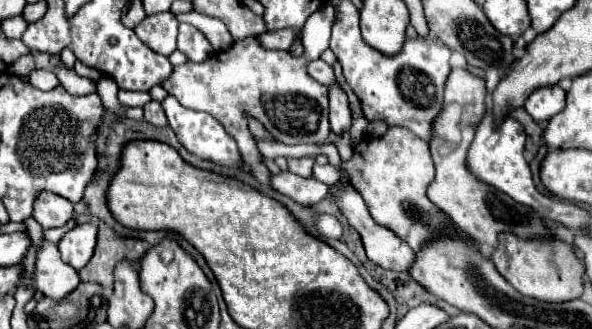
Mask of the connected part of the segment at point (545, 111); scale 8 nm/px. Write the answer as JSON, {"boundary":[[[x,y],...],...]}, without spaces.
{"boundary":[[[557,84],[533,90],[533,94],[529,94],[525,102],[525,110],[529,112],[529,116],[541,124],[549,122],[549,118],[553,118],[563,108],[565,108],[565,90],[559,88]]]}

